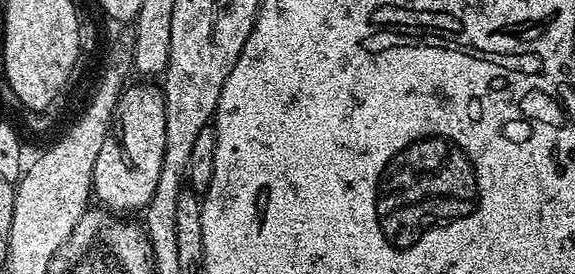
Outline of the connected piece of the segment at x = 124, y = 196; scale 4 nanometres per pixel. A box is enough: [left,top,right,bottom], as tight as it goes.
[91,82,165,214]

